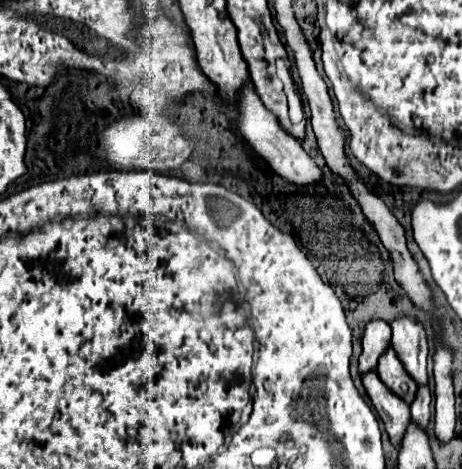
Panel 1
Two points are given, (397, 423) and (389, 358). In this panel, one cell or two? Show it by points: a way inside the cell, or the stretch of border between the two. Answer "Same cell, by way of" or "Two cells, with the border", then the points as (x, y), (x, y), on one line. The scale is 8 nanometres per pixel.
Two cells, with the border (377, 372), (380, 381), (383, 381), (384, 385), (394, 395), (400, 397), (404, 403), (410, 406)

